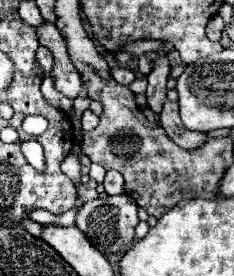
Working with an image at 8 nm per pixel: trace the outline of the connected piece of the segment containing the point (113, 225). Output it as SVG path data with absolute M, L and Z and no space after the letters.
M128 194L120 196L108 196L108 198L96 198L86 202L80 208L80 214L76 218L76 226L84 232L84 236L90 240L90 244L100 250L102 254L116 254L124 252L134 244L134 228L138 224L138 206L128 198Z

